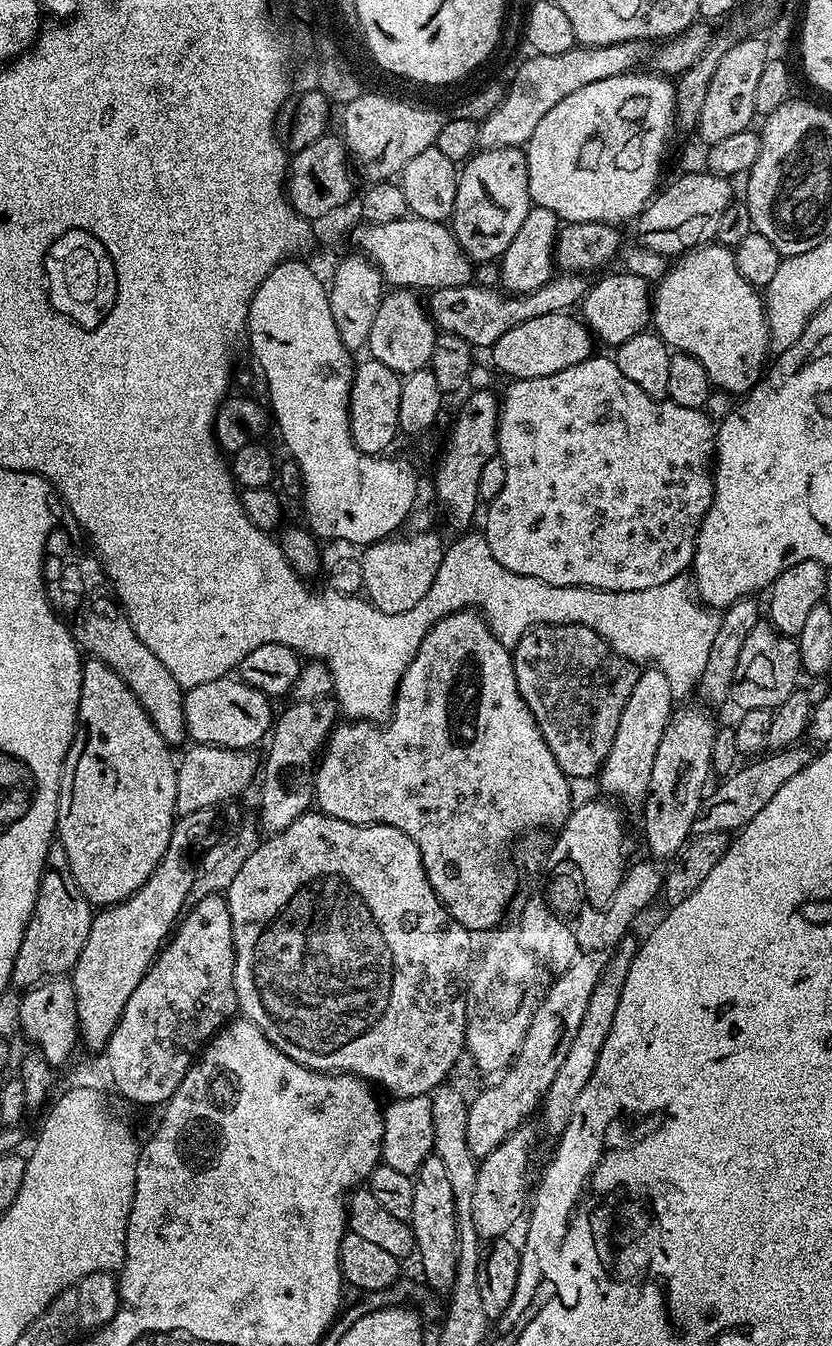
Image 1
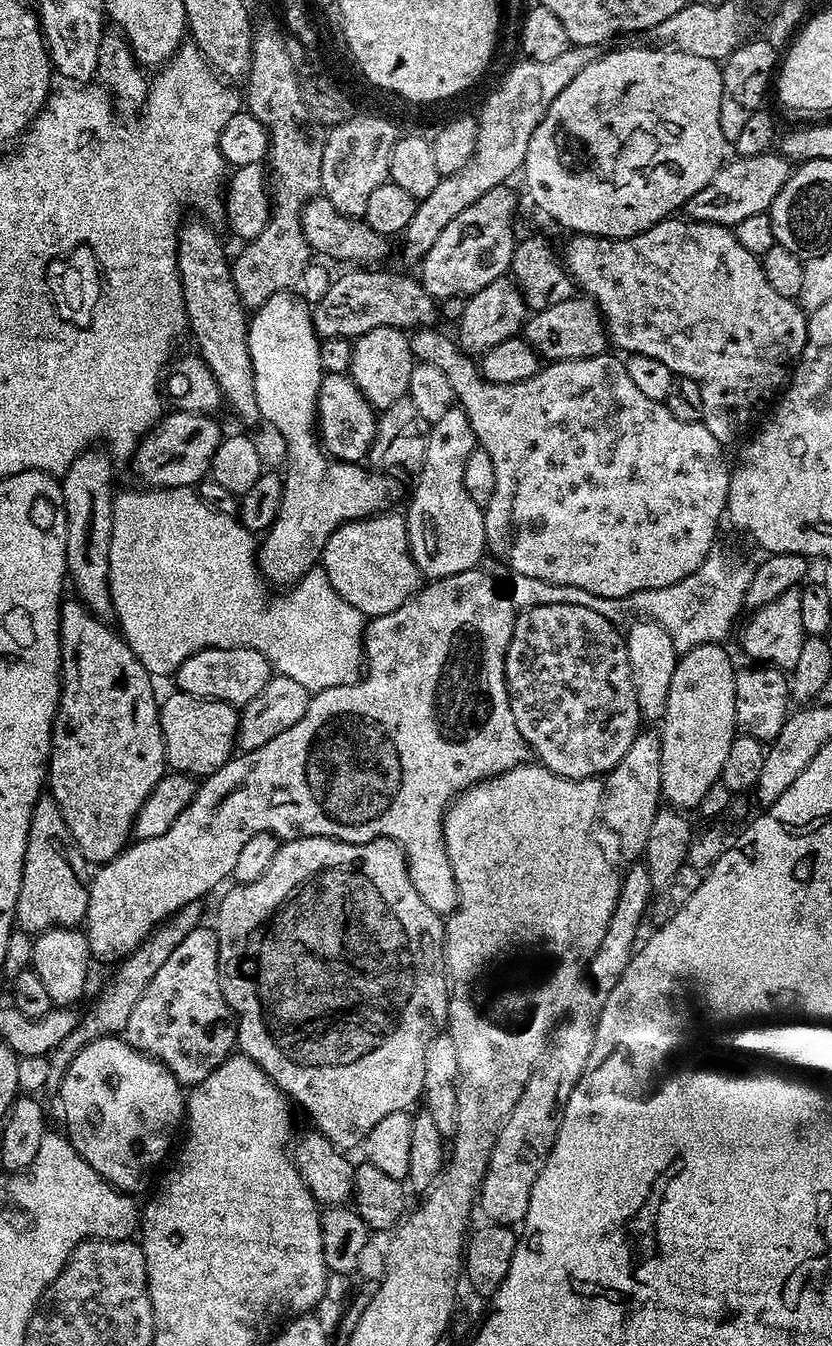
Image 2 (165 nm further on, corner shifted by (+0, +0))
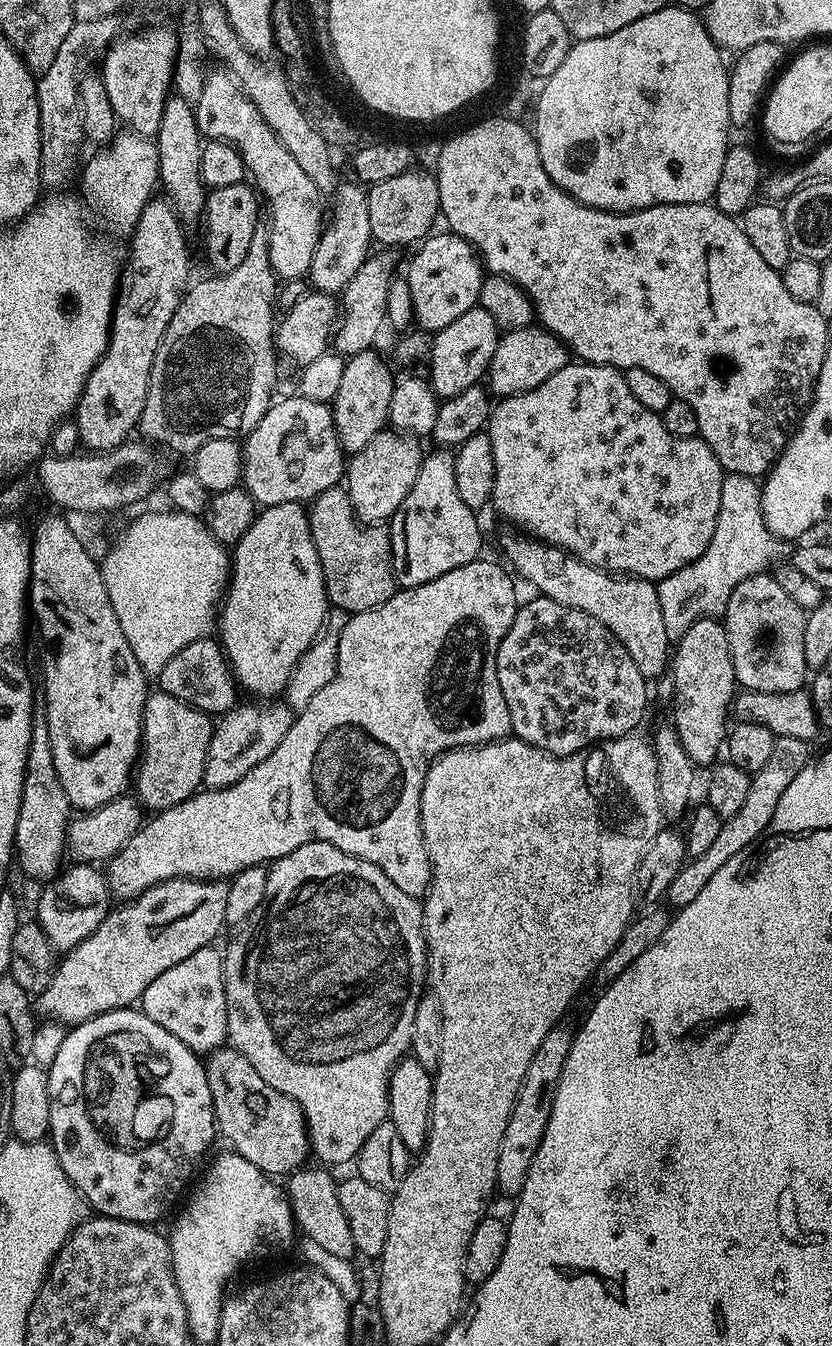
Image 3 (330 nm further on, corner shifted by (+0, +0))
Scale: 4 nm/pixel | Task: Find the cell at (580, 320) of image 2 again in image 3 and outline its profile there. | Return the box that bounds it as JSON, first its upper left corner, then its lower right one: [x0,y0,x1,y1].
[486,326,570,398]

